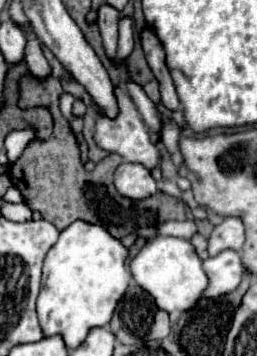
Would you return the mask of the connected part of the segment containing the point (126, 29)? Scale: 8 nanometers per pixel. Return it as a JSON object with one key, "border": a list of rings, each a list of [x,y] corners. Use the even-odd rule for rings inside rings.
{"border":[[[123,17],[119,21],[119,49],[117,49],[117,61],[125,63],[125,59],[133,51],[133,25],[129,17]]]}

